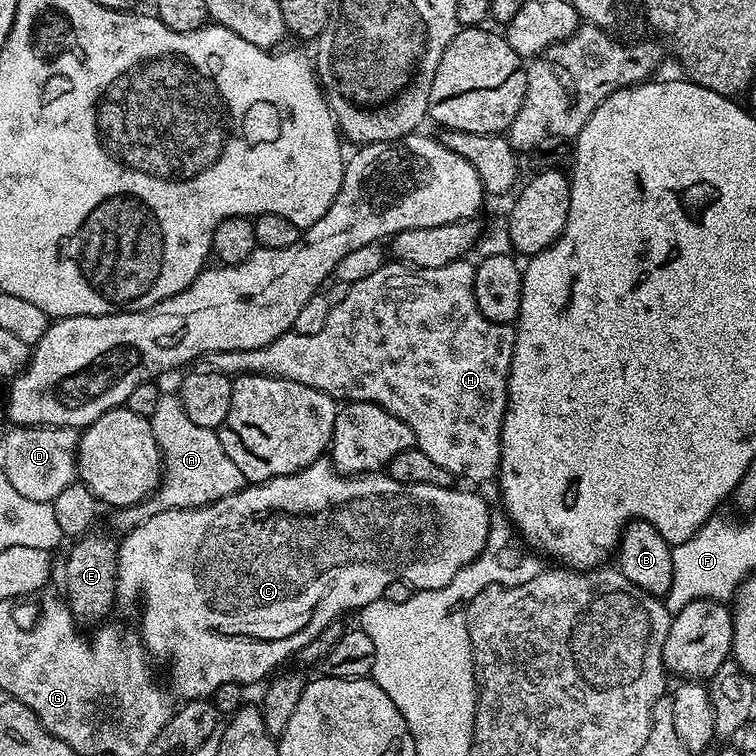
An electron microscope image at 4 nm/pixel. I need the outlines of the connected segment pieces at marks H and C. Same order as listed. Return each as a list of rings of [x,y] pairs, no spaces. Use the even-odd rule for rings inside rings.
[[[463,258],[450,262],[449,265],[444,265],[438,269],[426,269],[413,267],[408,263],[403,262],[385,262],[385,264],[376,271],[370,274],[367,278],[362,278],[362,282],[354,282],[348,285],[348,293],[346,298],[342,298],[342,302],[338,302],[332,306],[330,310],[330,318],[326,318],[326,326],[323,330],[318,330],[318,334],[310,334],[303,336],[297,332],[288,332],[285,336],[274,338],[274,342],[270,342],[266,346],[258,346],[254,350],[230,350],[229,352],[211,352],[205,356],[201,356],[198,364],[205,372],[221,372],[222,375],[235,378],[237,376],[269,376],[270,378],[278,378],[279,380],[289,380],[290,382],[298,382],[302,386],[310,386],[314,390],[322,390],[327,396],[332,397],[337,402],[355,402],[361,400],[367,404],[376,404],[382,410],[386,410],[390,414],[394,414],[398,418],[402,418],[402,422],[406,422],[410,426],[410,430],[414,430],[414,438],[416,439],[416,447],[422,450],[422,454],[426,454],[426,458],[431,458],[434,462],[438,462],[438,466],[442,466],[442,470],[451,472],[453,477],[464,480],[488,480],[497,475],[500,471],[500,435],[502,434],[502,422],[506,414],[506,402],[508,401],[508,375],[510,374],[510,362],[514,354],[514,342],[516,341],[516,329],[512,324],[495,324],[485,318],[478,310],[478,302],[474,298],[474,282],[476,281],[476,264],[471,259]]]
[[[321,458],[301,472],[249,483],[225,500],[207,504],[205,508],[171,508],[159,512],[143,520],[132,532],[123,533],[116,549],[116,594],[121,601],[136,600],[140,596],[138,640],[153,657],[168,656],[172,663],[171,691],[176,691],[184,702],[202,700],[211,697],[218,686],[226,683],[249,686],[271,677],[281,667],[279,664],[283,660],[290,659],[295,652],[296,655],[303,653],[305,646],[314,642],[314,638],[318,638],[326,626],[337,623],[343,612],[355,613],[370,602],[381,599],[390,582],[405,579],[416,590],[446,586],[450,578],[458,574],[458,570],[479,556],[488,541],[488,528],[492,522],[493,517],[488,516],[487,502],[476,492],[463,492],[459,486],[439,488],[429,484],[403,484],[387,474],[341,476],[331,459]]]

